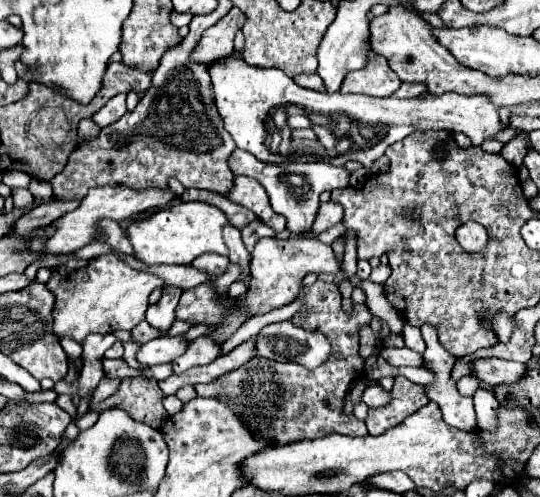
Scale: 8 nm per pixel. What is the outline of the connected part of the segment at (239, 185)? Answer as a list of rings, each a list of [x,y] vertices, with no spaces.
[[[235,180],[233,190],[229,198],[257,214],[261,222],[271,226],[275,232],[285,230],[285,218],[279,214],[273,214],[273,208],[269,204],[269,196],[265,194],[263,186],[257,180]]]

